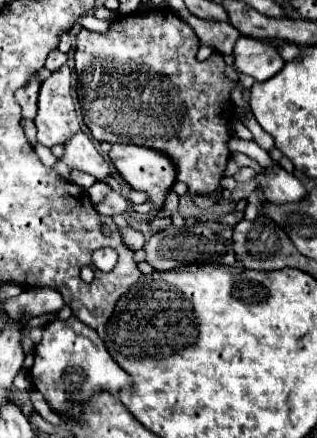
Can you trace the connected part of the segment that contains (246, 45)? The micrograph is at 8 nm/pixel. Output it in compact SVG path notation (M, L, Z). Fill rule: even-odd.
M239 37L235 43L235 65L241 73L251 75L255 81L267 81L285 65L279 49L269 41Z

